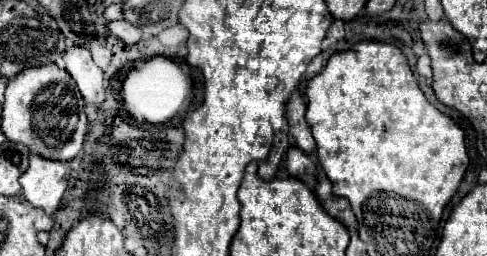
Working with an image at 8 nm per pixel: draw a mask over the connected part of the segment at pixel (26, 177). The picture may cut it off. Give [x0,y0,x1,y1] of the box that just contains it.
[20,154,68,216]

